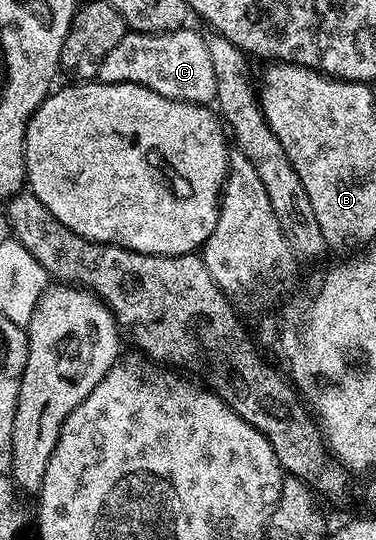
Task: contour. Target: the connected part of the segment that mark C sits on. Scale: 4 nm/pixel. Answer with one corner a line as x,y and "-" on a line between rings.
192,27
175,29
169,33
138,33
125,32
122,43
106,55
100,64
99,80
106,85
118,83
134,83
146,87
163,97
169,97
175,101
188,101
191,105
208,105
216,100
216,83
214,66
211,63
210,51
203,36
196,34

